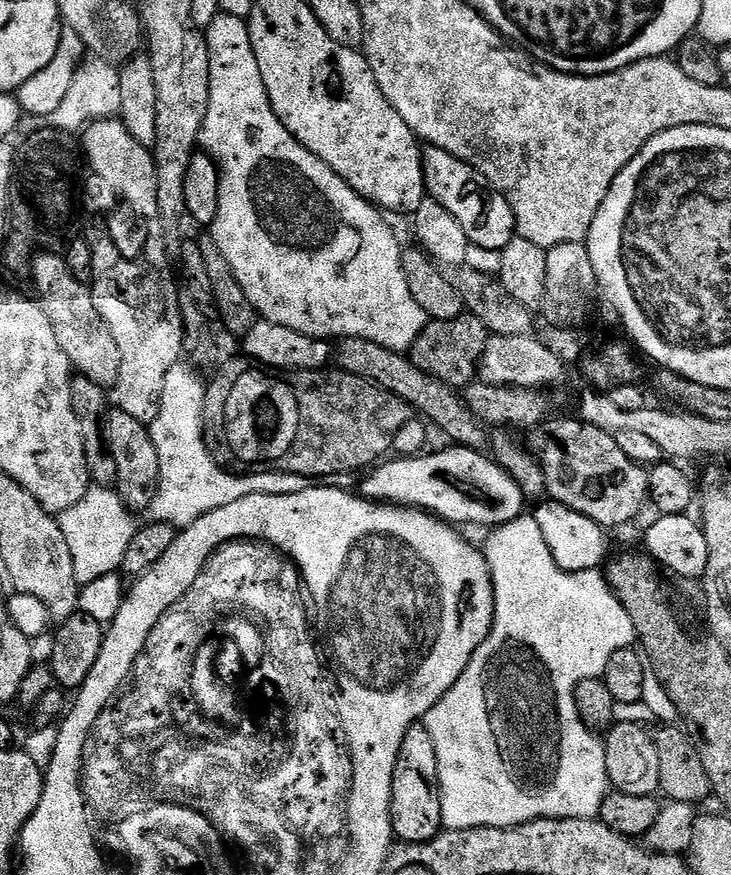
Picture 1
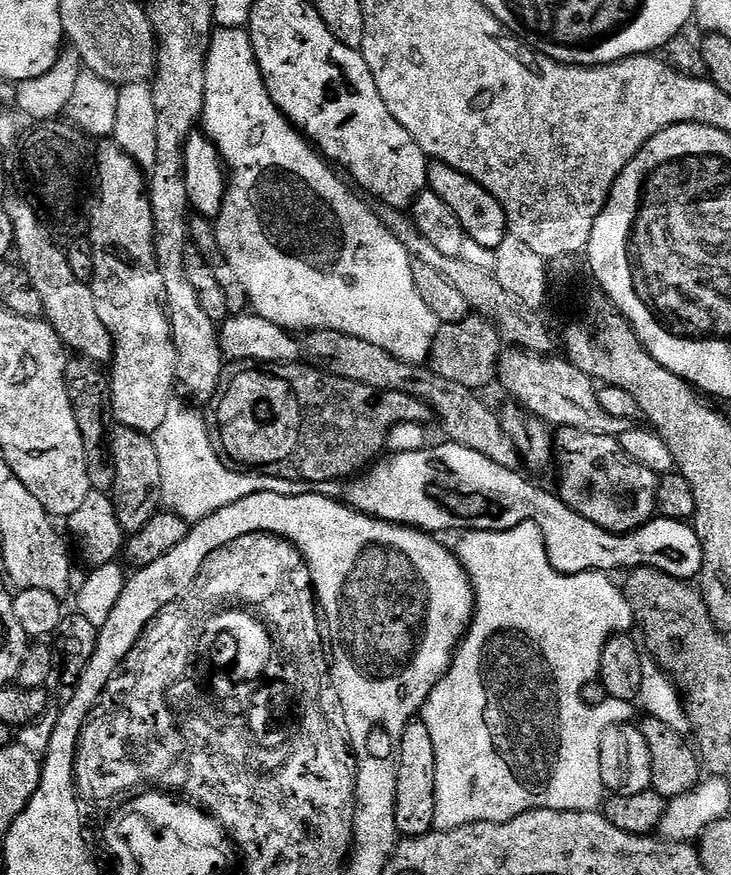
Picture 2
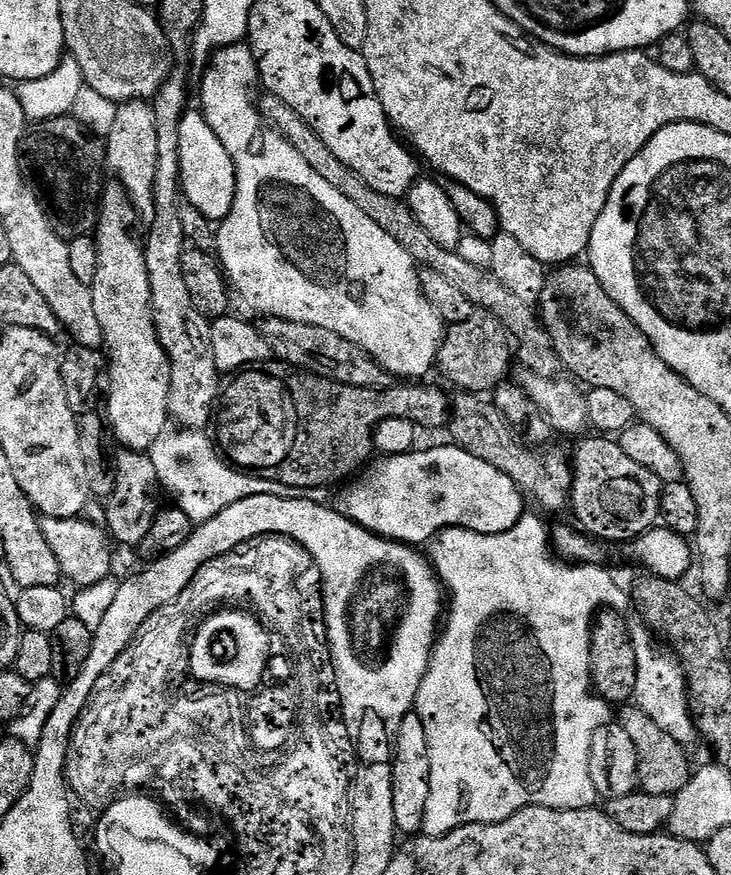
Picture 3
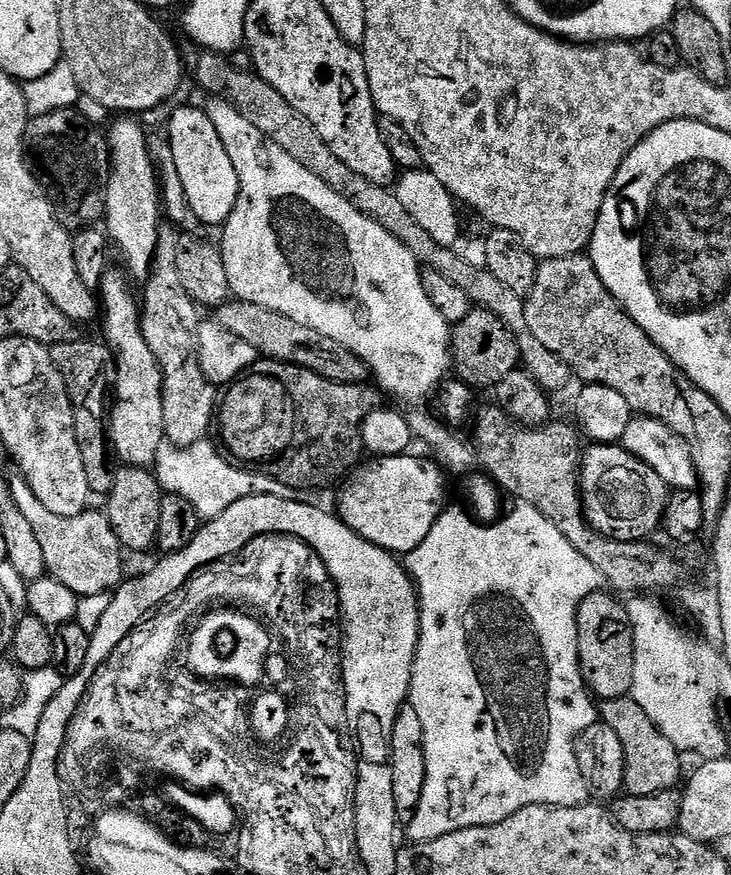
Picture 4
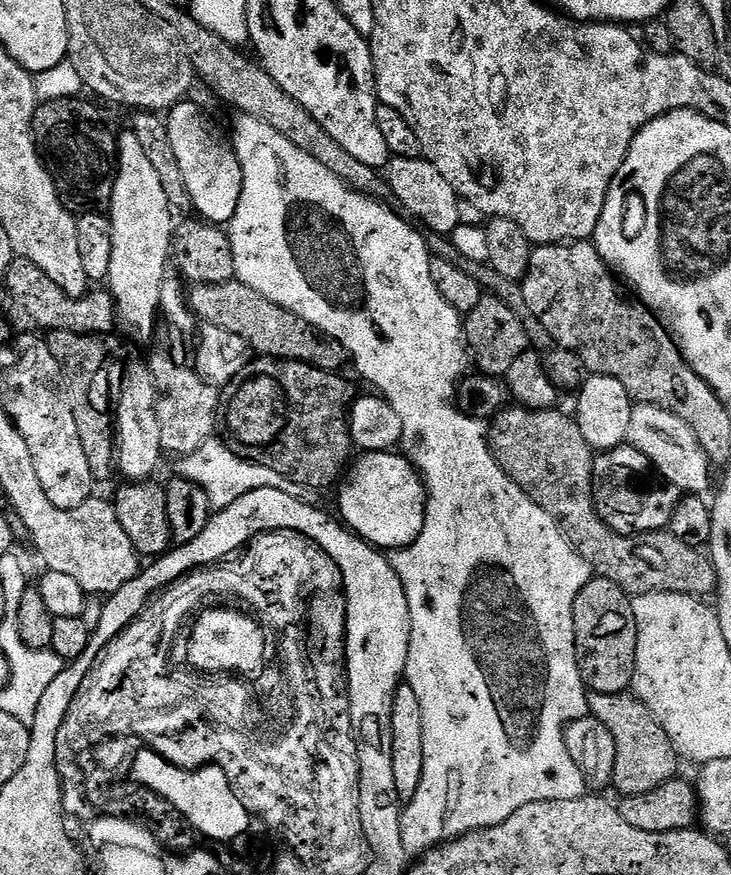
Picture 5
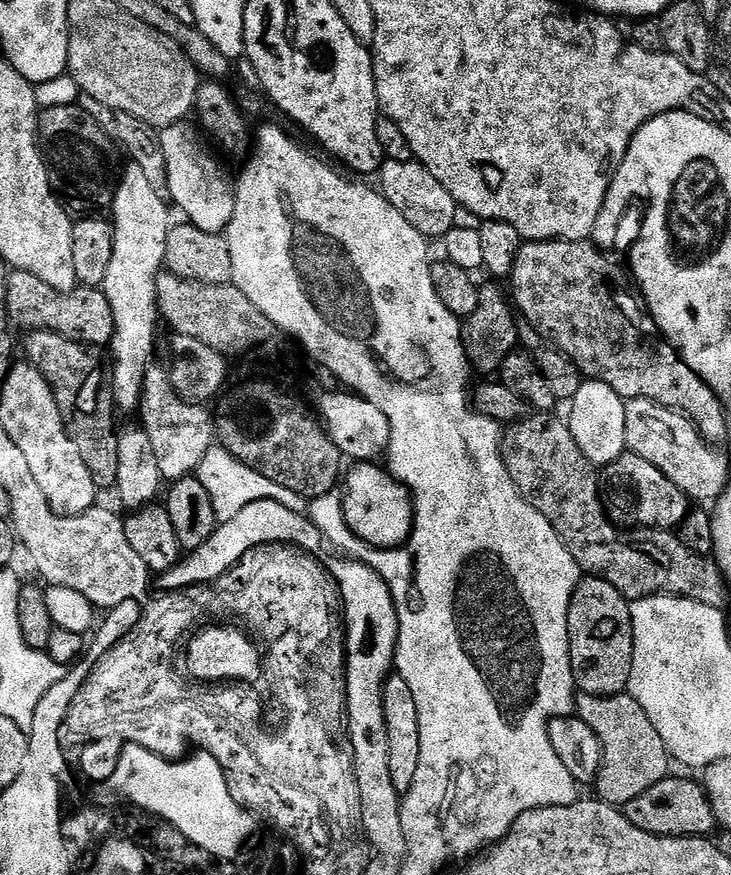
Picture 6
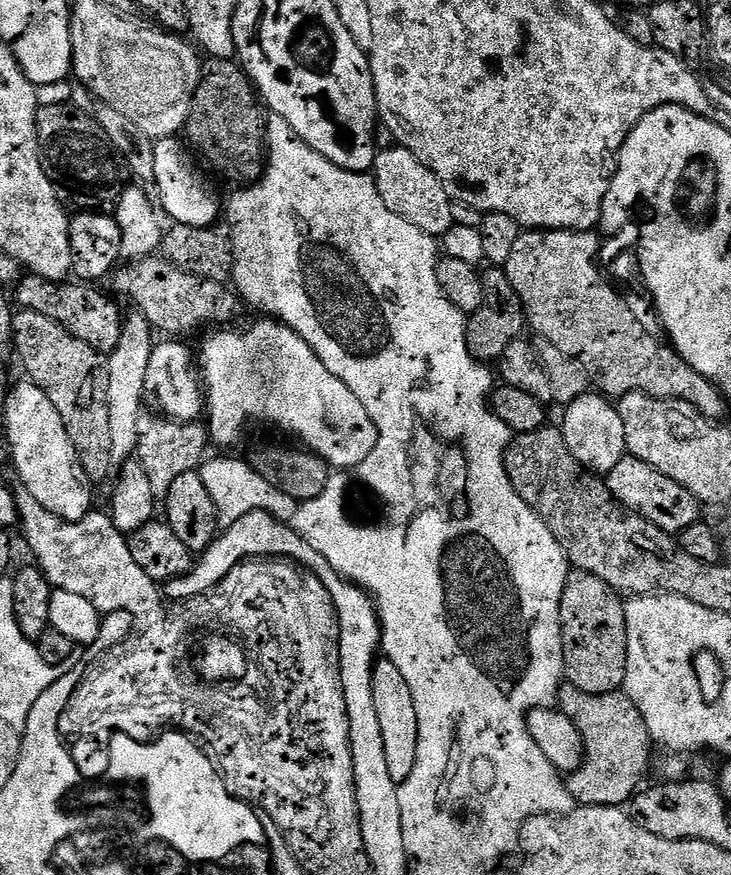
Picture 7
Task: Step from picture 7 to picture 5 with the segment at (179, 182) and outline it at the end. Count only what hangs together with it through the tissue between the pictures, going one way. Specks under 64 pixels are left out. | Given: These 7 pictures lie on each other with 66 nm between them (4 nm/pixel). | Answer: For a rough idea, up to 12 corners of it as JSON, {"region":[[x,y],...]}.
{"region":[[198,105],[167,113],[168,144],[200,215],[227,226],[242,166]]}

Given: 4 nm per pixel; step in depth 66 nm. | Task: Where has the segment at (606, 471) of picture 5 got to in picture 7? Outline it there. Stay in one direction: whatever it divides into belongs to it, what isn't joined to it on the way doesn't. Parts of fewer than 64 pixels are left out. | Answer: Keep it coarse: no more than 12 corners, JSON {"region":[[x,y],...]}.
{"region":[[628,454],[606,475],[621,508],[679,534],[702,505]]}

